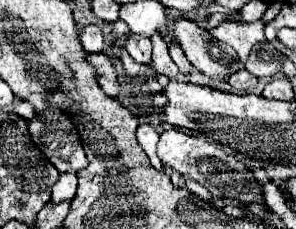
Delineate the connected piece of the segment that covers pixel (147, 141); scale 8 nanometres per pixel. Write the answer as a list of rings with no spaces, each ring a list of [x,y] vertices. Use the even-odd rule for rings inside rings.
[[[139,124],[139,128],[137,128],[137,140],[139,140],[141,148],[145,150],[145,154],[149,156],[149,160],[151,160],[153,168],[163,170],[163,164],[161,164],[161,160],[157,158],[159,132],[157,132],[153,126],[149,126],[149,124]]]

